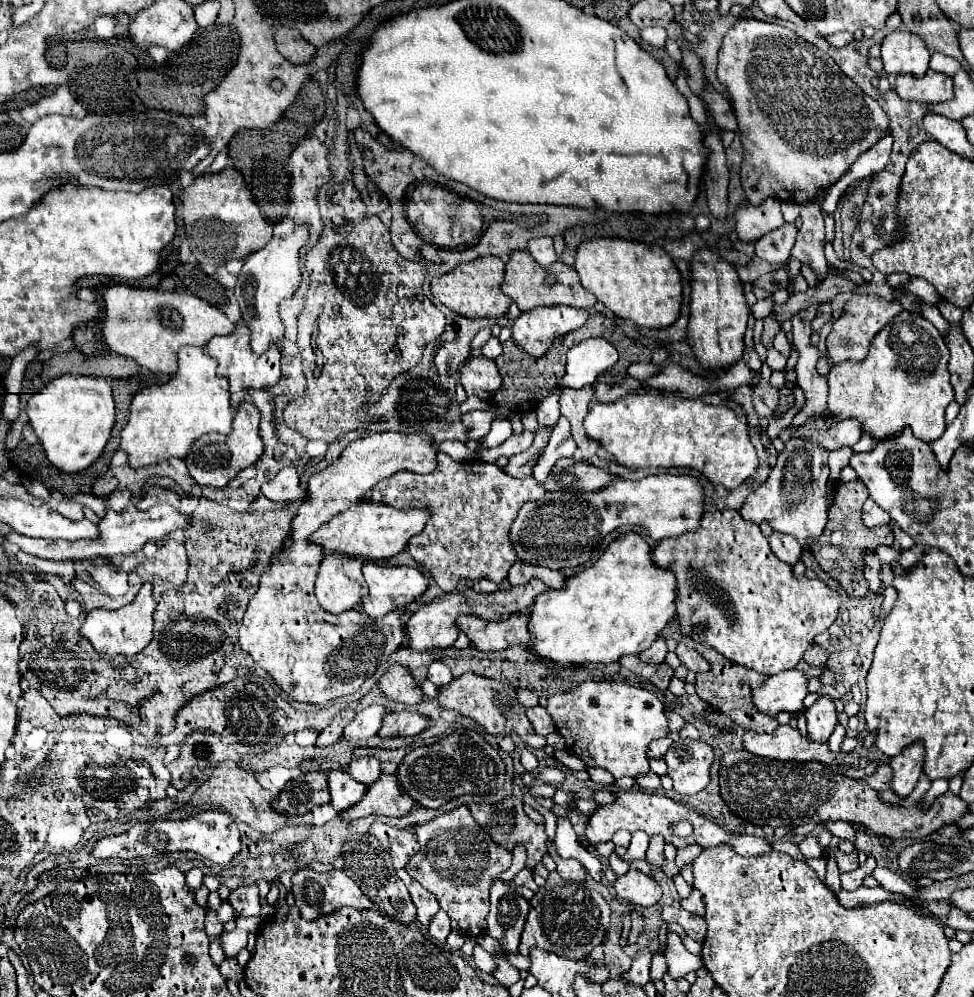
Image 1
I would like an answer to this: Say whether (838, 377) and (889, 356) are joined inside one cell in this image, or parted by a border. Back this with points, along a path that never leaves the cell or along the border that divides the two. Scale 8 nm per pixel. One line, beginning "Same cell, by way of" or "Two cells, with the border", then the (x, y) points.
Same cell, by way of (881, 369)

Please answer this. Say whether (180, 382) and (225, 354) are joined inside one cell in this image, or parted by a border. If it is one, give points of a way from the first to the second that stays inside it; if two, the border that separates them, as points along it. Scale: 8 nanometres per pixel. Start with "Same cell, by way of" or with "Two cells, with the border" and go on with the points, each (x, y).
Two cells, with the border (205, 347), (207, 353), (218, 362), (220, 376), (228, 378), (230, 383), (230, 402), (234, 410)

